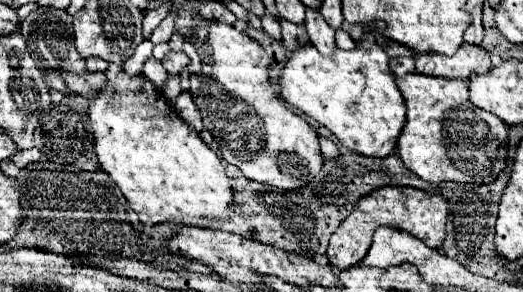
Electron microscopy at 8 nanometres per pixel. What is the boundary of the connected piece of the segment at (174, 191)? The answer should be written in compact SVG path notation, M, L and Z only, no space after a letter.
M109 64L105 70L107 82L97 92L97 96L89 98L89 120L95 138L95 154L99 158L101 170L105 170L123 196L129 200L131 208L139 214L139 220L147 226L159 222L171 222L177 216L207 216L207 218L223 218L231 216L227 208L231 198L231 182L225 174L225 166L221 158L201 140L201 136L177 116L167 98L163 98L157 86L145 78L143 74L129 76L123 66Z

